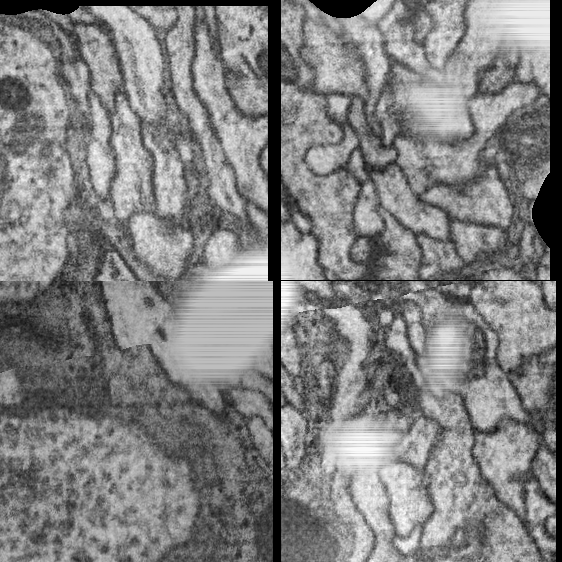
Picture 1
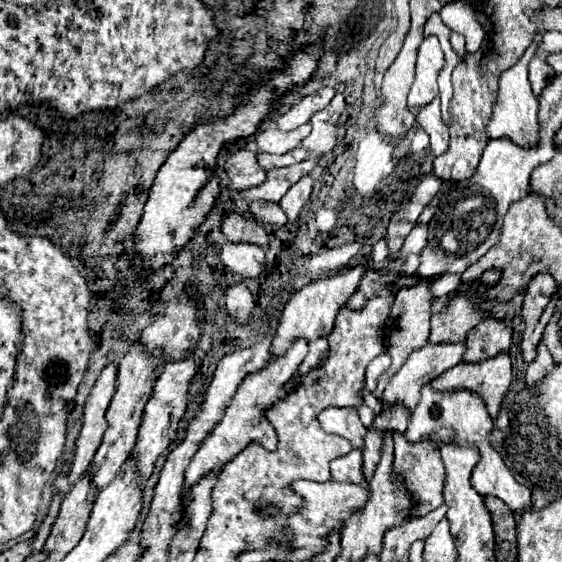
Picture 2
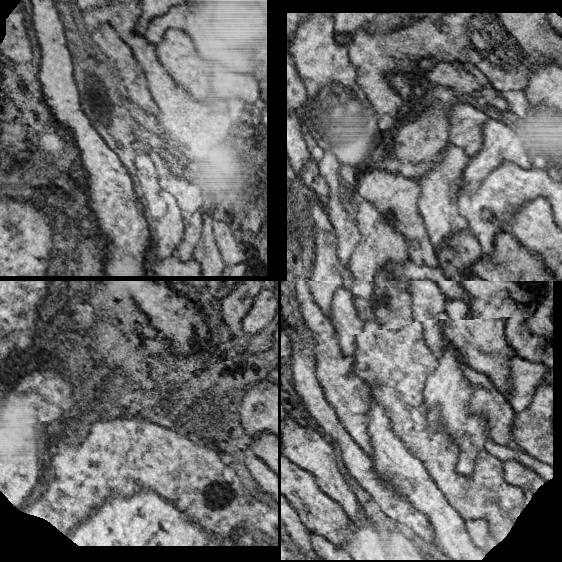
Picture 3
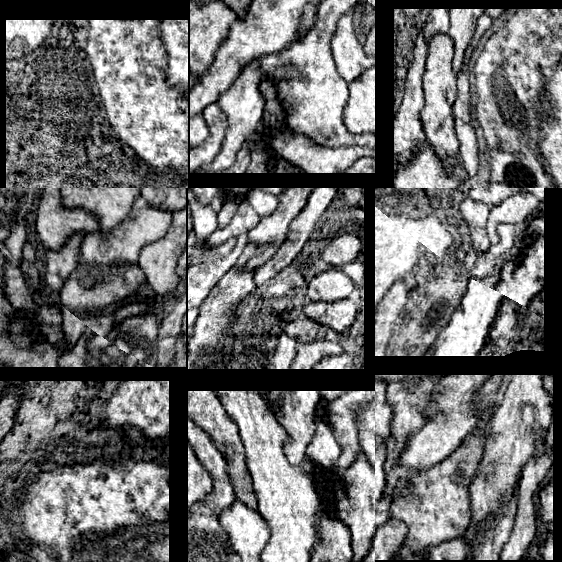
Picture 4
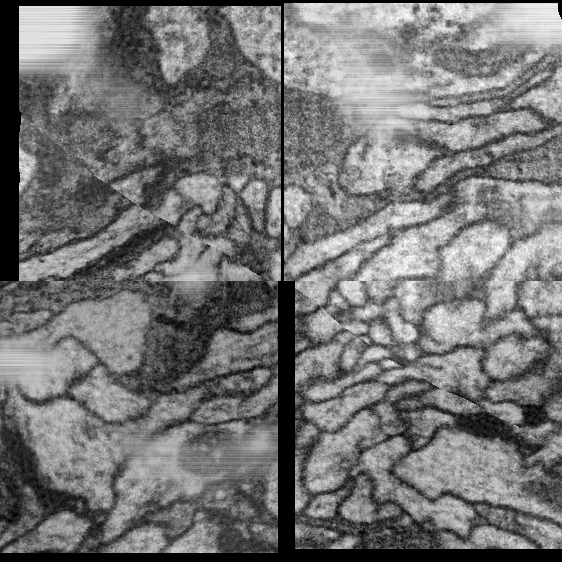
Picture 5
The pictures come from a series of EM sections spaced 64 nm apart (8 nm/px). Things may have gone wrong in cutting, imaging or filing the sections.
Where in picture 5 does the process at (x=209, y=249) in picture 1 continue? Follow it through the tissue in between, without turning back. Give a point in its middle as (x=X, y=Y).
(x=293, y=206)

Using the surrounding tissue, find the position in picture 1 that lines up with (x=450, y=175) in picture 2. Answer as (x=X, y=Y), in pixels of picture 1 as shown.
(x=435, y=395)

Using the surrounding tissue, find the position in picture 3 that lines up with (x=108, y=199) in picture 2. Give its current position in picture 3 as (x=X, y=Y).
(x=130, y=365)

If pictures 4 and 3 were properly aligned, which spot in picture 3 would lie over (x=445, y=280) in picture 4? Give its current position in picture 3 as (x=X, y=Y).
(x=123, y=135)

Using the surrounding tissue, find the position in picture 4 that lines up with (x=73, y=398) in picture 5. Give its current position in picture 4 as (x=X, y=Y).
(x=350, y=84)

